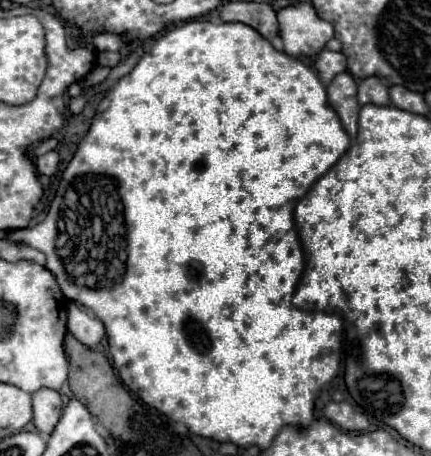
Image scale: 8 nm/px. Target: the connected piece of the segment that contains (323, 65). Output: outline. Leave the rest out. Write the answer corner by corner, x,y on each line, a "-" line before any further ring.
324,49
318,57
316,57
316,69
320,75
320,81
324,85
328,85
338,73
346,71
346,57
342,53
334,53

